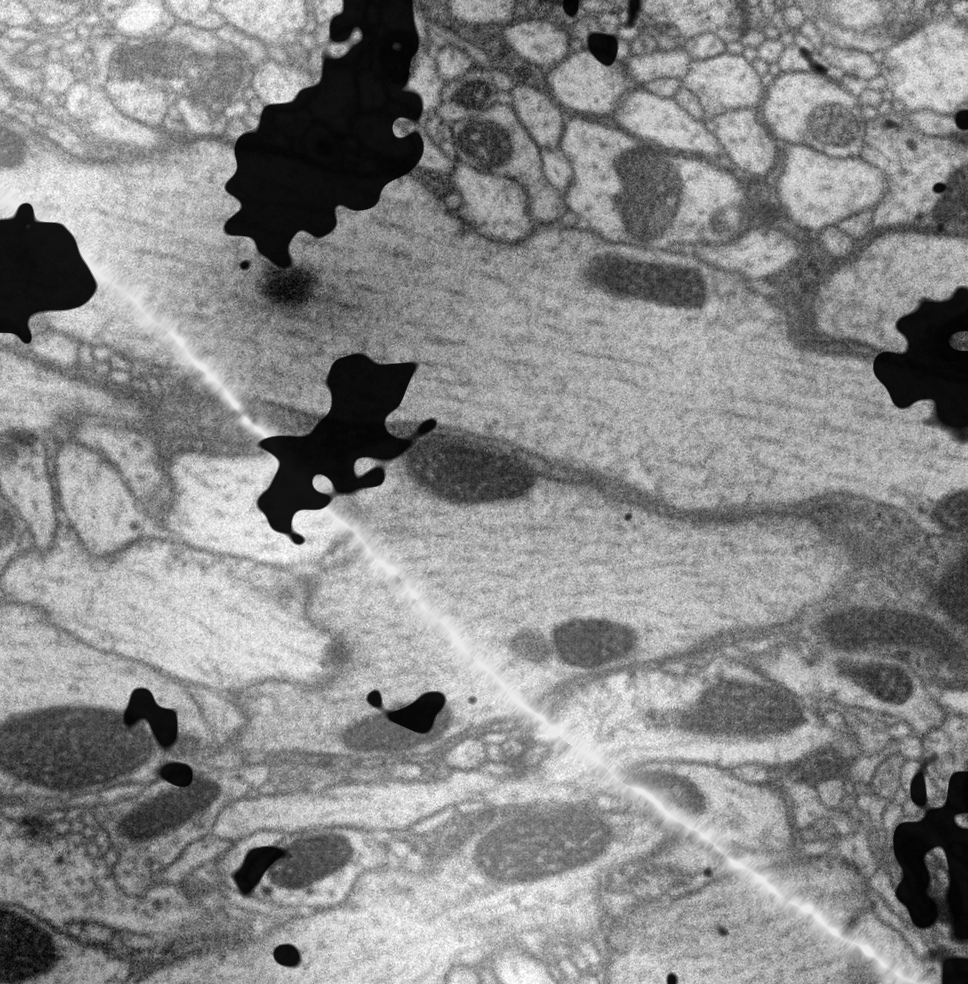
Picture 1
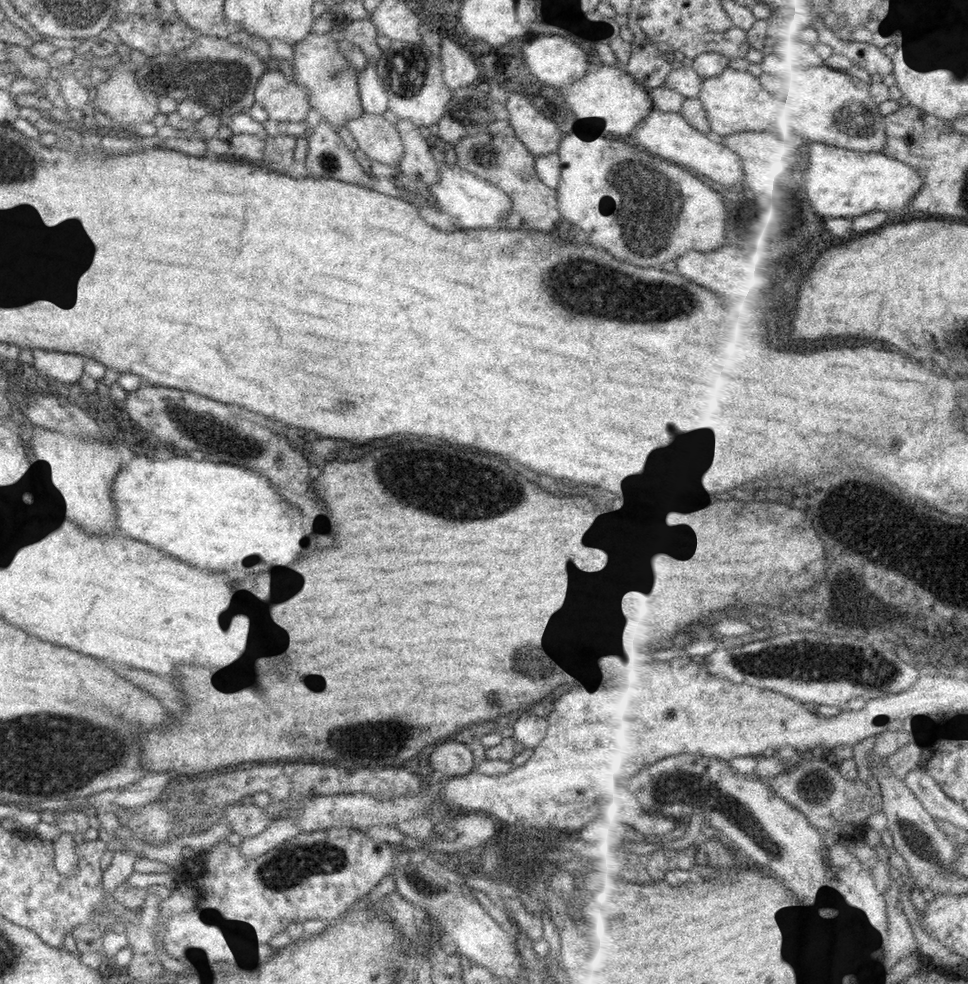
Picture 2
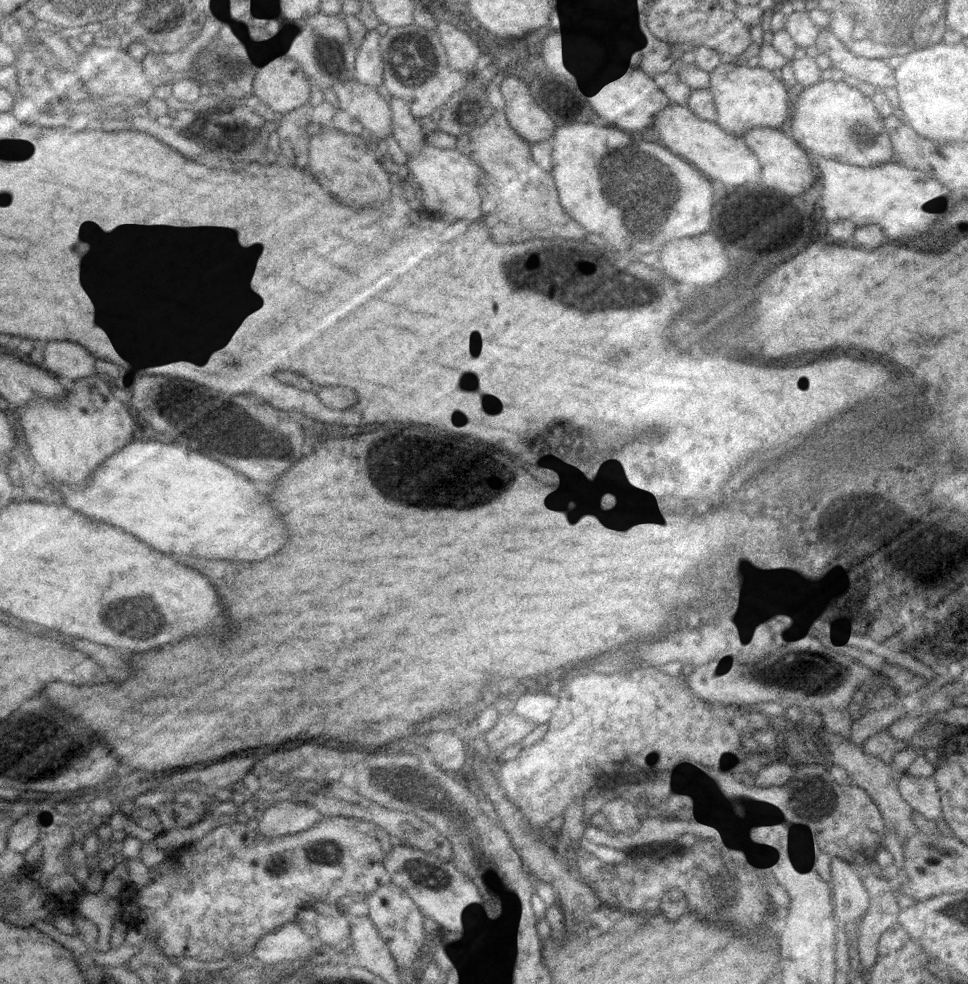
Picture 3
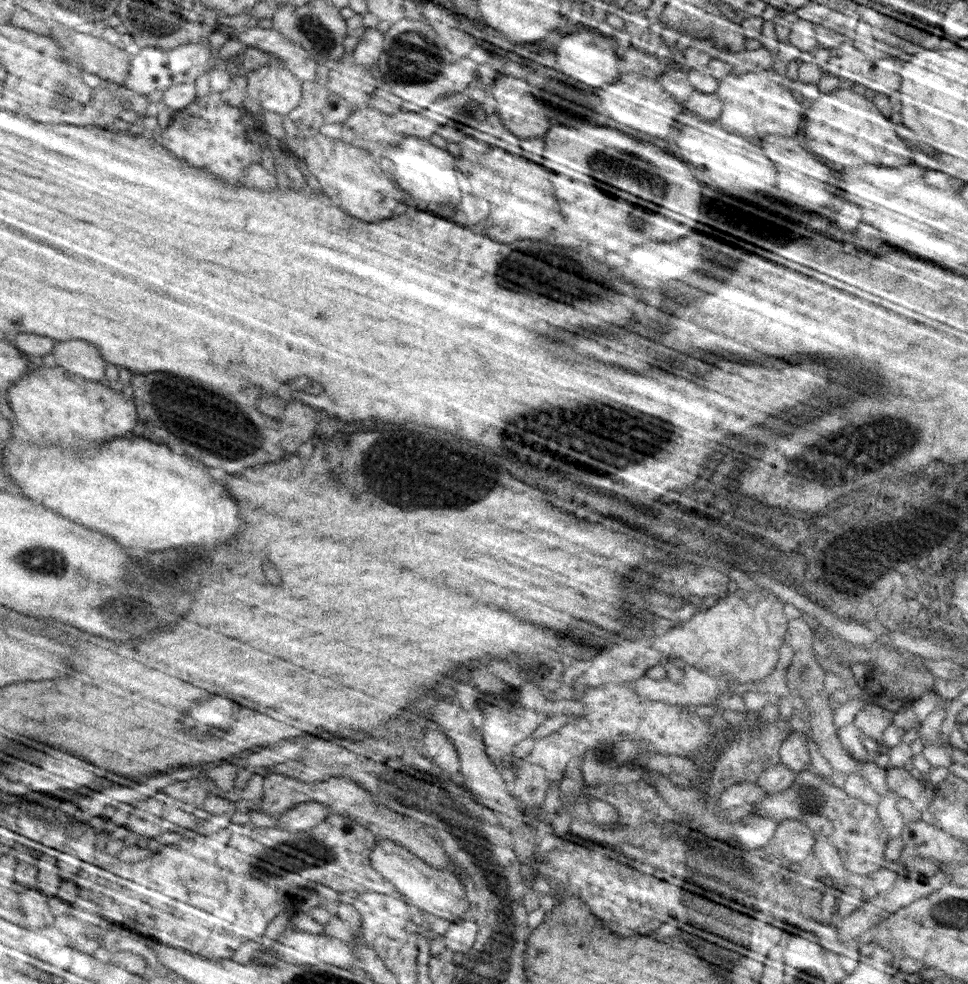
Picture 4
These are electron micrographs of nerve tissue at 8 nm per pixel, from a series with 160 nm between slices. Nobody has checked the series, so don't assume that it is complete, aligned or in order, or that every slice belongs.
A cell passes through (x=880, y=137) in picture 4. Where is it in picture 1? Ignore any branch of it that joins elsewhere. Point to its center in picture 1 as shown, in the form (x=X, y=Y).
(x=802, y=108)

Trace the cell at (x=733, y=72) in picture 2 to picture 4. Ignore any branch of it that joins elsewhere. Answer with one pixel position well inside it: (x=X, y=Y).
(x=757, y=104)

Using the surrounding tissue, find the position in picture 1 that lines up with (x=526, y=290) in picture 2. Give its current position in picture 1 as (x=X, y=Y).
(x=523, y=275)

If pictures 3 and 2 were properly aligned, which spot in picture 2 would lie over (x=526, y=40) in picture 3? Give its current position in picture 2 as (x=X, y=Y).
(x=524, y=50)

